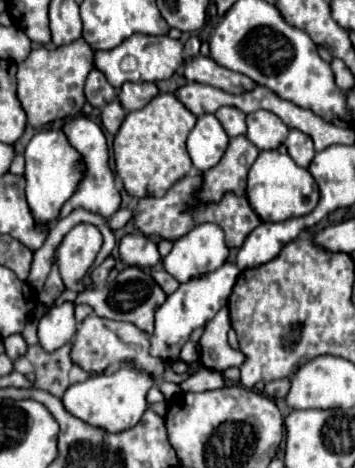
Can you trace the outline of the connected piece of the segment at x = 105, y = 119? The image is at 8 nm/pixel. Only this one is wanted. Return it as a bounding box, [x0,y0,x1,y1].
[101,100,125,134]

